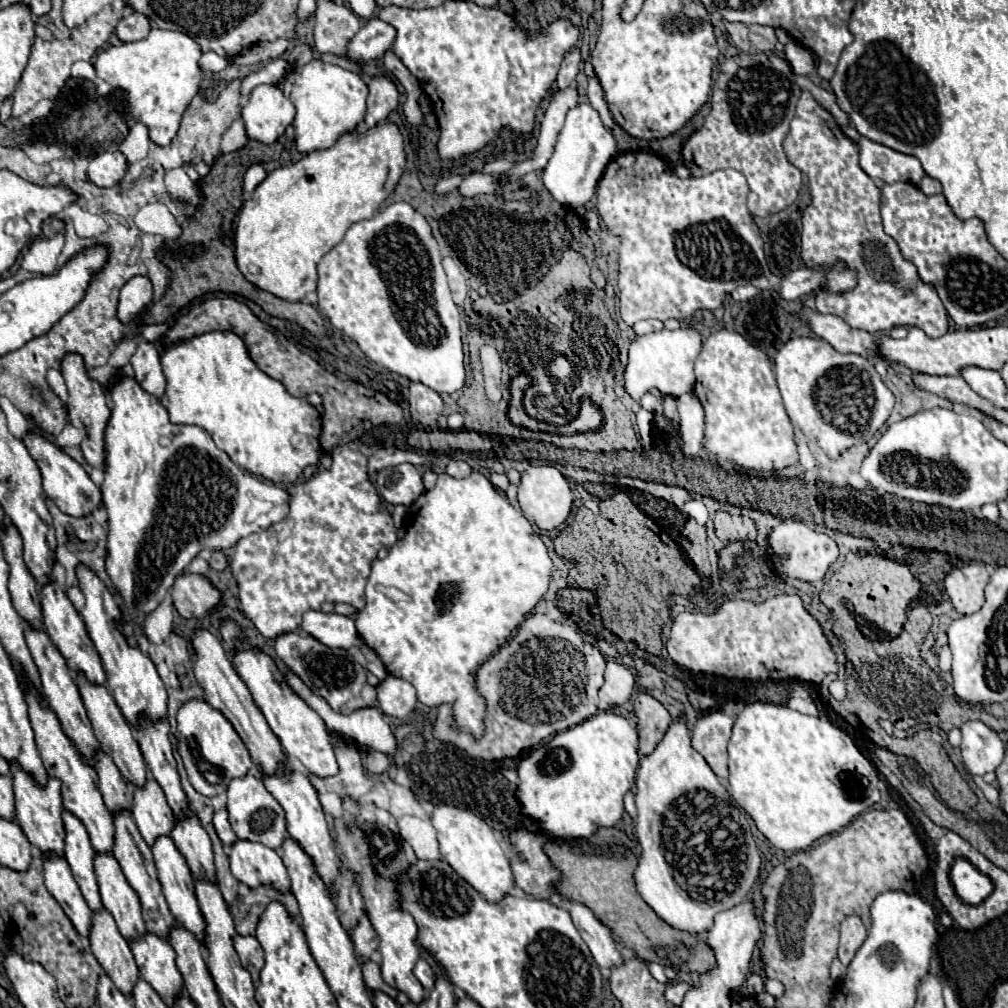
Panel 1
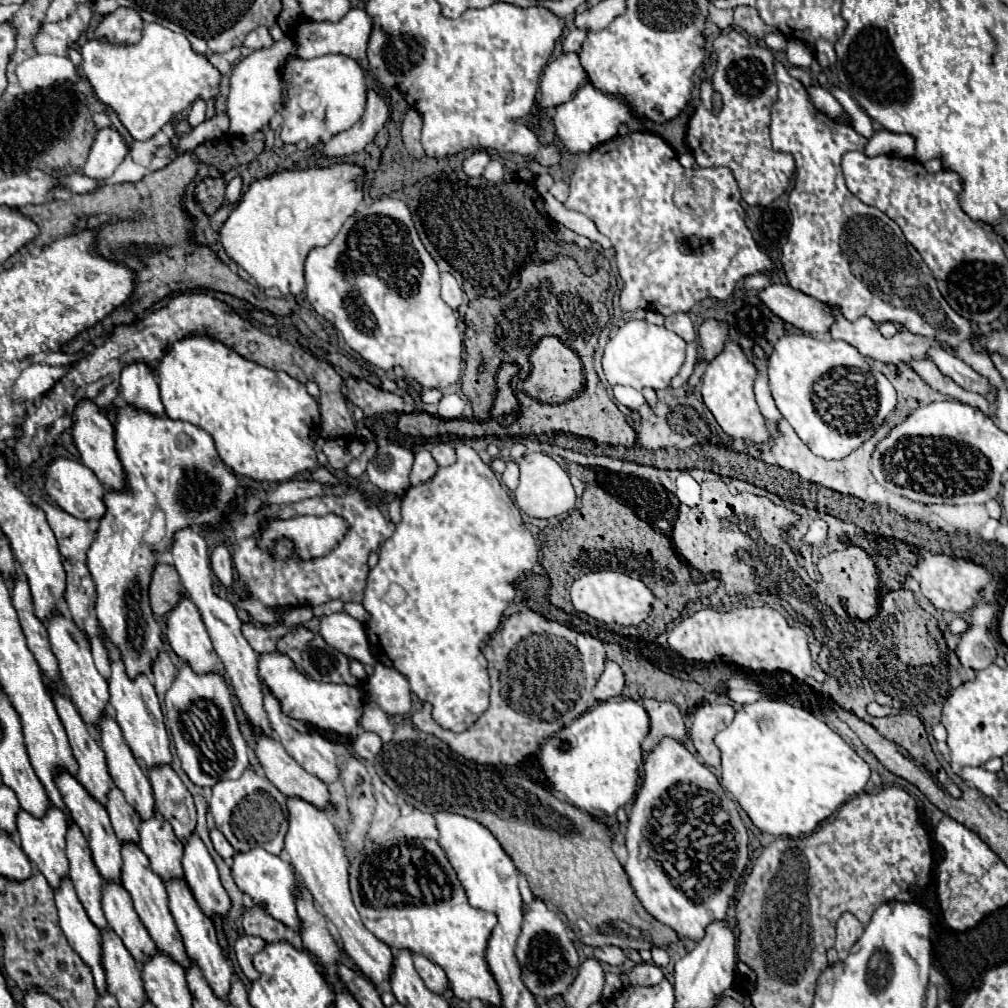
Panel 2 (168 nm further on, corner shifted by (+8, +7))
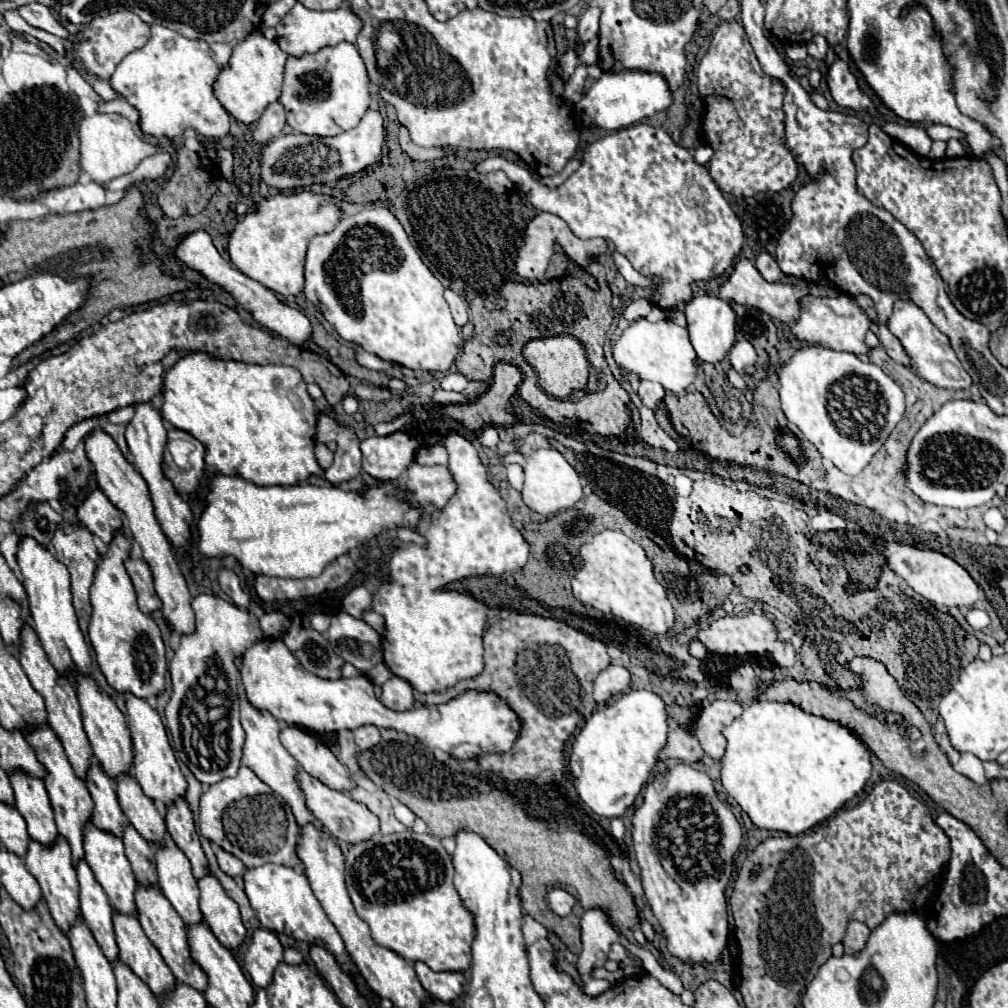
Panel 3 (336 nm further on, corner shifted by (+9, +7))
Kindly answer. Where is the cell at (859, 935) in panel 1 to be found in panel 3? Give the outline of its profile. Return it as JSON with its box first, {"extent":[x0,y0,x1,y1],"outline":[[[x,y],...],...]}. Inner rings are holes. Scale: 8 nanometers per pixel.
{"extent":[842,920,870,954],"outline":[[[856,920],[850,922],[850,924],[848,924],[848,930],[846,930],[846,936],[844,936],[844,940],[842,940],[844,952],[846,952],[846,954],[856,954],[856,952],[860,952],[860,950],[866,946],[868,936],[870,936],[870,928],[868,928],[866,924],[856,922]]]}

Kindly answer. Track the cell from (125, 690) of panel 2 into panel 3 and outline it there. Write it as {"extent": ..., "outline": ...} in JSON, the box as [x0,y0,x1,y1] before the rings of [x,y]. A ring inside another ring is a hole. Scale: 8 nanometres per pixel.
{"extent":[124,694,186,806],"outline":[[[124,694],[126,700],[126,708],[128,708],[128,726],[130,726],[130,734],[132,734],[132,742],[134,742],[134,750],[136,750],[136,758],[134,758],[134,778],[140,784],[142,792],[150,798],[150,800],[158,800],[164,806],[170,806],[176,802],[176,798],[182,798],[186,794],[186,778],[180,772],[180,766],[176,762],[174,750],[170,746],[170,740],[166,736],[166,728],[158,716],[158,712],[154,708],[148,706],[146,700],[136,698],[132,694]]]}

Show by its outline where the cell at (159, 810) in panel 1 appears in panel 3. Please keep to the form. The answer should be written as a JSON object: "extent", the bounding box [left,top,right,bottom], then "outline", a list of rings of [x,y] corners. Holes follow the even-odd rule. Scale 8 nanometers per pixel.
{"extent":[156,838,204,926],"outline":[[[168,838],[164,846],[156,846],[156,868],[158,868],[158,884],[162,894],[170,900],[180,918],[192,926],[204,922],[200,912],[200,888],[192,870],[188,866],[188,858],[176,850],[176,844]]]}

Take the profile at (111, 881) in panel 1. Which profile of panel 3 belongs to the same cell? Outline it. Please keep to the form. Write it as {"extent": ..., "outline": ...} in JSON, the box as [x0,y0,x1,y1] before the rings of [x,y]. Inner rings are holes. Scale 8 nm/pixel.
{"extent":[114,912,176,998],"outline":[[[114,912],[114,932],[120,948],[120,960],[156,994],[164,998],[176,986],[176,978],[162,960],[160,952],[144,934],[140,922],[132,916]]]}

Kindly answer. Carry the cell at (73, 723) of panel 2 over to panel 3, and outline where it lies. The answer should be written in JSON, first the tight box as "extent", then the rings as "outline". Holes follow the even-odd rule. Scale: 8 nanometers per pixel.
{"extent":[86,764,126,838],"outline":[[[94,764],[88,770],[86,786],[90,790],[90,796],[92,796],[94,804],[96,804],[94,806],[92,824],[96,828],[100,828],[104,832],[110,832],[110,834],[120,838],[120,834],[124,834],[126,816],[120,810],[120,804],[118,804],[112,780],[102,772],[102,768],[98,764]]]}

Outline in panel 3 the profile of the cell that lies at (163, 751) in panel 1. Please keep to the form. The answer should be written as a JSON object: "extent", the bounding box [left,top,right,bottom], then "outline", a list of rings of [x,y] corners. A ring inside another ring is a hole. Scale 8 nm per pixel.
{"extent":[166,798,208,880],"outline":[[[180,798],[178,802],[174,802],[172,806],[166,808],[166,826],[168,826],[168,832],[170,832],[172,840],[176,842],[176,846],[190,860],[194,878],[200,880],[200,878],[208,876],[208,860],[200,846],[200,840],[198,840],[198,834],[194,828],[194,820],[192,820],[192,812],[184,798]]]}

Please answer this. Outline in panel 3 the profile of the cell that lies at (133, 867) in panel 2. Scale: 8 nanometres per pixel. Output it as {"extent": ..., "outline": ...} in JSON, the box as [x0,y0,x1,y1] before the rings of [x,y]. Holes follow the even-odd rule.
{"extent":[136,886,208,992],"outline":[[[138,886],[138,890],[136,890],[136,906],[138,906],[138,912],[140,912],[138,920],[140,920],[146,936],[156,946],[156,950],[160,952],[160,956],[164,958],[164,962],[168,964],[168,968],[172,970],[176,980],[180,984],[188,984],[188,986],[196,988],[198,992],[204,992],[206,986],[208,986],[208,976],[196,964],[196,960],[190,956],[186,924],[176,914],[176,910],[172,910],[172,904],[164,898],[164,894],[160,894],[158,886]]]}

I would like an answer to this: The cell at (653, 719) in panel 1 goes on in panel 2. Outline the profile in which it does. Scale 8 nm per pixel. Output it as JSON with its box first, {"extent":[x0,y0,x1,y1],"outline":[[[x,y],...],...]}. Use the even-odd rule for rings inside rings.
{"extent":[641,698,687,752],"outline":[[[645,698],[641,704],[645,706],[651,720],[651,730],[641,744],[645,752],[649,752],[665,736],[671,736],[675,740],[683,740],[687,736],[683,716],[673,702],[657,702],[657,700]]]}

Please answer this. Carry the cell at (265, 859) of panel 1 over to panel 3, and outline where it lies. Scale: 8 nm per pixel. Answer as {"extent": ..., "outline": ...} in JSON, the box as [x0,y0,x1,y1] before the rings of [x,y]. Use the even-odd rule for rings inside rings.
{"extent":[244,864,356,978],"outline":[[[264,864],[264,866],[258,866],[258,868],[246,870],[244,888],[246,888],[246,896],[252,904],[252,908],[256,910],[256,916],[258,916],[258,920],[264,928],[268,928],[272,932],[278,932],[278,934],[286,934],[286,936],[296,938],[296,940],[304,940],[304,942],[310,942],[310,944],[324,946],[328,952],[334,954],[338,966],[348,976],[354,978],[356,966],[354,966],[350,954],[346,952],[346,946],[344,946],[338,930],[328,920],[326,912],[322,910],[320,902],[316,900],[306,876],[296,874],[292,868],[286,868],[286,866]]]}

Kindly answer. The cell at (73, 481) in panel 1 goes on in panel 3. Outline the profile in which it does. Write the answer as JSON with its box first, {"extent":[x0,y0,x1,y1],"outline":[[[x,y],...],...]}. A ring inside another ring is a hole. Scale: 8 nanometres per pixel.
{"extent":[78,490,124,544],"outline":[[[94,490],[86,498],[86,502],[78,508],[78,518],[104,544],[112,542],[112,538],[116,536],[116,530],[124,528],[120,510],[100,490]]]}

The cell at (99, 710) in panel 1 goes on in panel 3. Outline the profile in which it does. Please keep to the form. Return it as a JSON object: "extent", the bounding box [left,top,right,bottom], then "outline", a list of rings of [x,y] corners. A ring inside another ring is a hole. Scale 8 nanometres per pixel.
{"extent":[116,774,166,846],"outline":[[[124,774],[116,778],[116,794],[122,812],[126,814],[128,822],[136,826],[136,832],[150,844],[160,846],[160,842],[166,842],[166,824],[160,812],[156,810],[154,802],[144,796],[138,782]]]}

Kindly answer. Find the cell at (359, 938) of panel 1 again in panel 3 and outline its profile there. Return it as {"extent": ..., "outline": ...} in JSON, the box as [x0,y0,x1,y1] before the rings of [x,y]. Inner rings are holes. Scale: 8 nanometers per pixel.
{"extent":[346,830,474,972],"outline":[[[412,830],[388,836],[374,836],[366,842],[350,846],[346,854],[346,888],[358,916],[368,924],[376,944],[400,954],[410,962],[424,962],[434,972],[468,970],[472,962],[470,946],[474,940],[474,918],[462,906],[454,888],[454,866],[442,842],[430,834],[416,834]]]}

